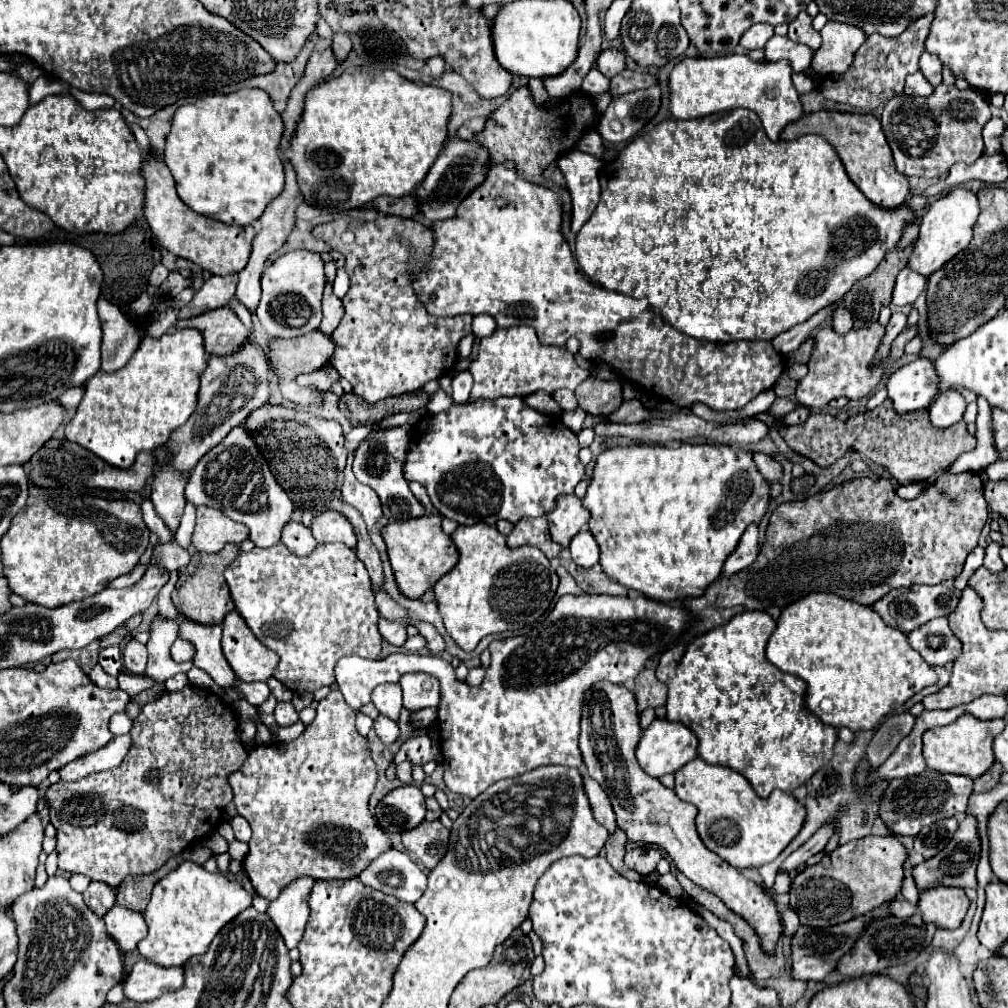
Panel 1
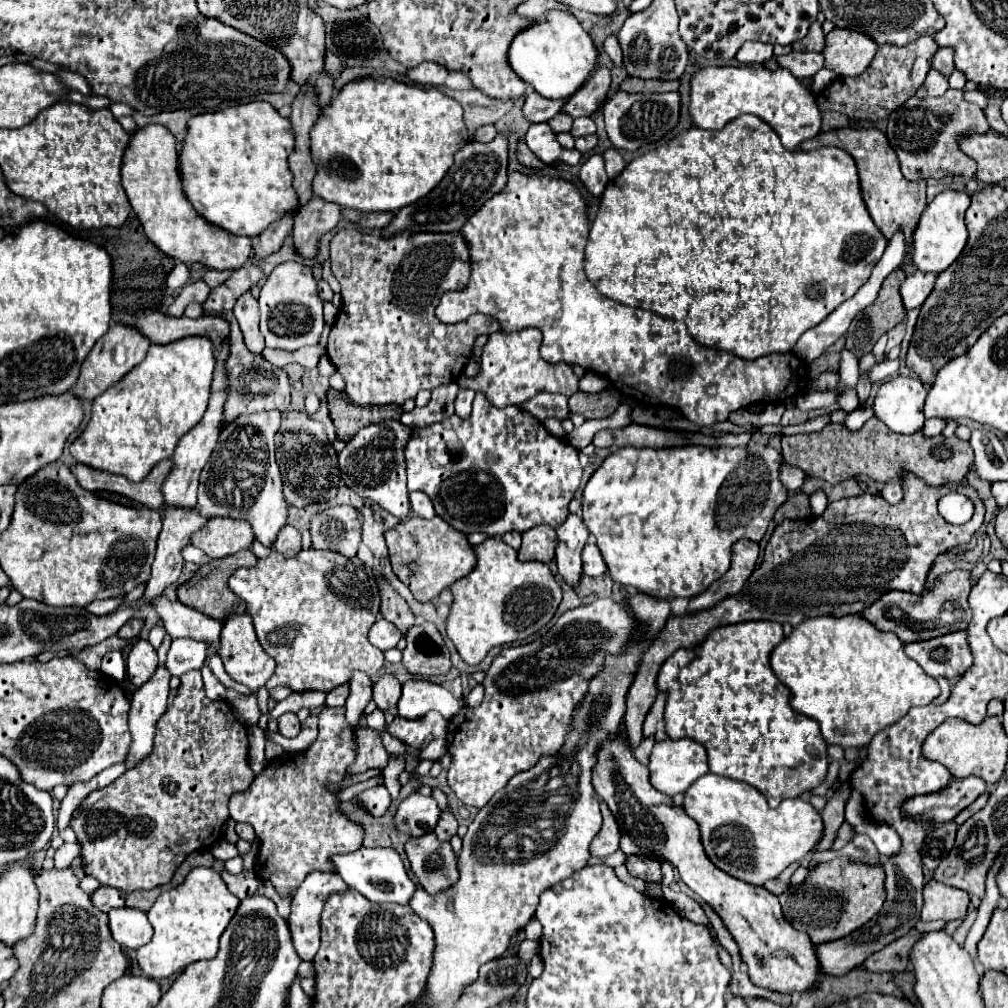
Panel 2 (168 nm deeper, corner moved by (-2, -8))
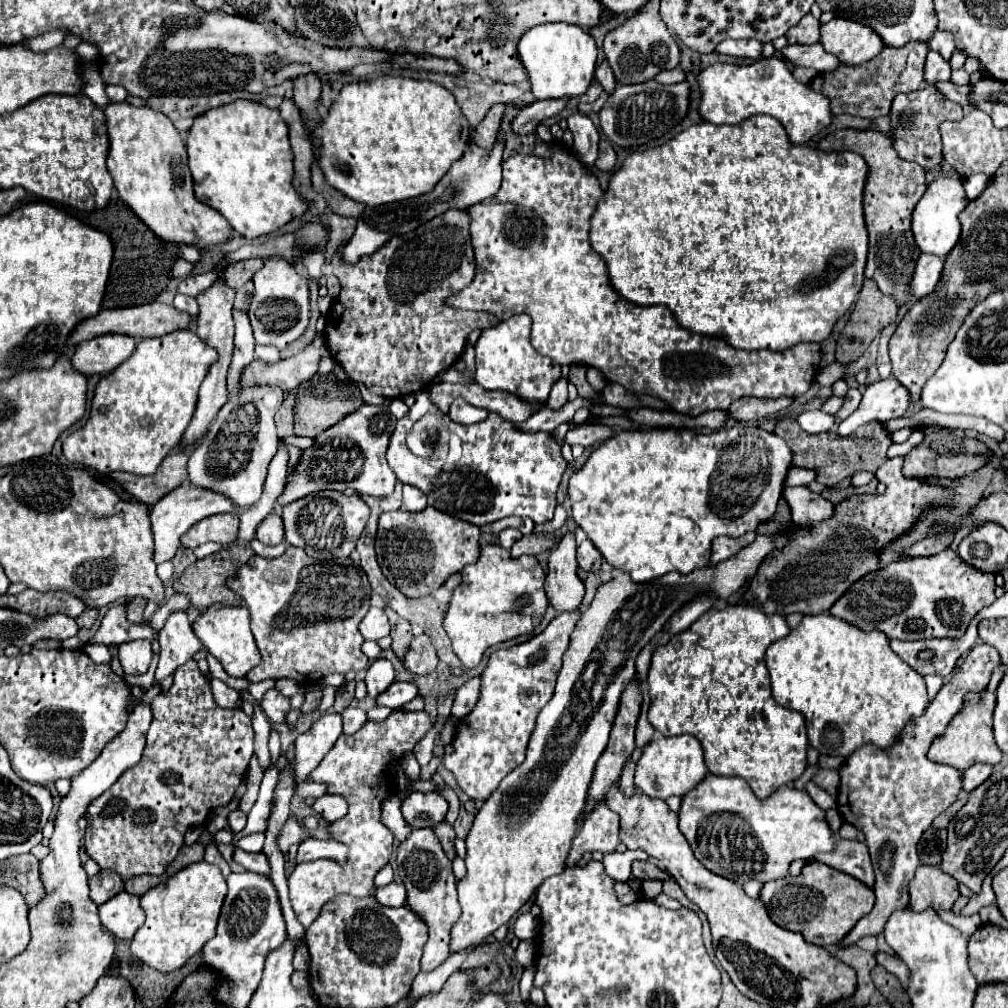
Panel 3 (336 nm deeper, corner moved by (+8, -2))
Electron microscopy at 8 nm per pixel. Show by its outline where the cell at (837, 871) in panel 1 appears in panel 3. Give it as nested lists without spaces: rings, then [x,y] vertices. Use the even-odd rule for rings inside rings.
[[[819,861],[807,863],[799,877],[787,875],[783,879],[765,883],[759,899],[765,903],[773,923],[789,931],[797,931],[807,943],[821,947],[839,943],[851,931],[851,927],[873,909],[875,903],[875,895],[869,887]]]

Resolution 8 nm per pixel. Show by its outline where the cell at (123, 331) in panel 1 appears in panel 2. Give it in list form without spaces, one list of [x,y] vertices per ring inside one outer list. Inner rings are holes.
[[[113,323],[109,327],[109,331],[95,343],[91,353],[87,355],[83,369],[81,369],[81,375],[79,375],[77,383],[71,387],[71,393],[79,399],[95,399],[107,387],[115,385],[121,377],[125,377],[125,373],[129,373],[135,365],[139,365],[145,359],[149,345],[151,345],[151,341],[133,325]]]

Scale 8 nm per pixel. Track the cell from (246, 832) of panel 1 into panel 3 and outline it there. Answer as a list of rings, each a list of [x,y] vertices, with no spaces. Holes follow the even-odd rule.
[[[235,809],[233,813],[229,813],[229,829],[231,829],[235,835],[243,831],[245,823],[247,823],[247,813],[243,813],[241,809]]]

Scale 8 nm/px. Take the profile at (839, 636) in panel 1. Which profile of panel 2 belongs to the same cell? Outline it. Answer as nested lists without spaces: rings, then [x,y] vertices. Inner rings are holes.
[[[819,615],[799,623],[791,635],[773,649],[771,667],[791,689],[791,707],[815,719],[829,745],[841,745],[845,749],[867,745],[877,731],[897,723],[911,707],[929,705],[939,695],[939,683],[905,655],[899,637],[875,629],[875,625],[861,615]]]

